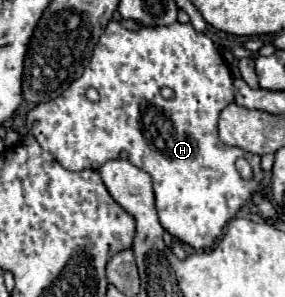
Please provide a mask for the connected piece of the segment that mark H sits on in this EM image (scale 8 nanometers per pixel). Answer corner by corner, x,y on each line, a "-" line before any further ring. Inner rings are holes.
110,20
84,74
74,80
74,84
70,84
62,96
32,108
26,116
26,126
34,134
36,142
44,150
52,152
66,170
98,170
104,162
118,158
118,152
126,152
126,160
148,172
152,178
160,224
182,244
188,244
194,250
204,250
222,236
226,222
234,218
236,212
252,198
252,192
260,190
264,178
260,156
242,148
226,146
218,138
218,114
230,102
234,102
234,82
230,68
208,36
196,32
190,24
180,22
152,30
144,28
130,32
118,20
-
90,86
98,90
98,102
86,100
84,94
-
164,86
174,92
172,98
162,96
-
240,156
250,162
254,172
252,180
244,180
238,174
234,162

